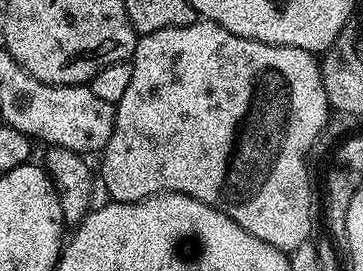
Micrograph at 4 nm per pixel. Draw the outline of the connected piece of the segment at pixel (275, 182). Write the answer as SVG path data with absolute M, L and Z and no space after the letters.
M198 18L190 26L154 30L150 34L140 36L132 52L130 63L132 65L130 86L114 106L116 129L114 134L110 134L110 142L102 153L104 161L100 164L100 172L98 168L98 178L106 182L109 201L125 204L145 200L158 192L177 192L186 194L190 198L198 198L198 202L206 202L214 206L222 214L238 222L242 230L254 234L254 238L262 238L262 242L282 250L285 254L290 254L298 246L309 243L311 236L308 235L312 232L313 181L307 174L306 158L311 143L318 138L330 115L330 105L320 73L320 60L313 53L301 48L242 38L238 34L230 34L230 30L218 26L212 20Z

